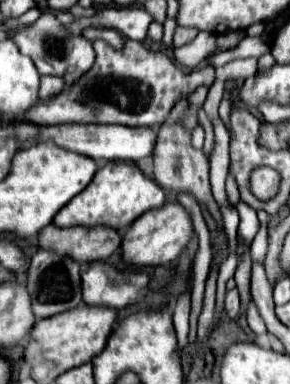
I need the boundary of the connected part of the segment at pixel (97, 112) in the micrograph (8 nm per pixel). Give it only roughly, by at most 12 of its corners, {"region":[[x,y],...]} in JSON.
{"region":[[95,40],[79,82],[23,118],[159,128],[215,68]]}

